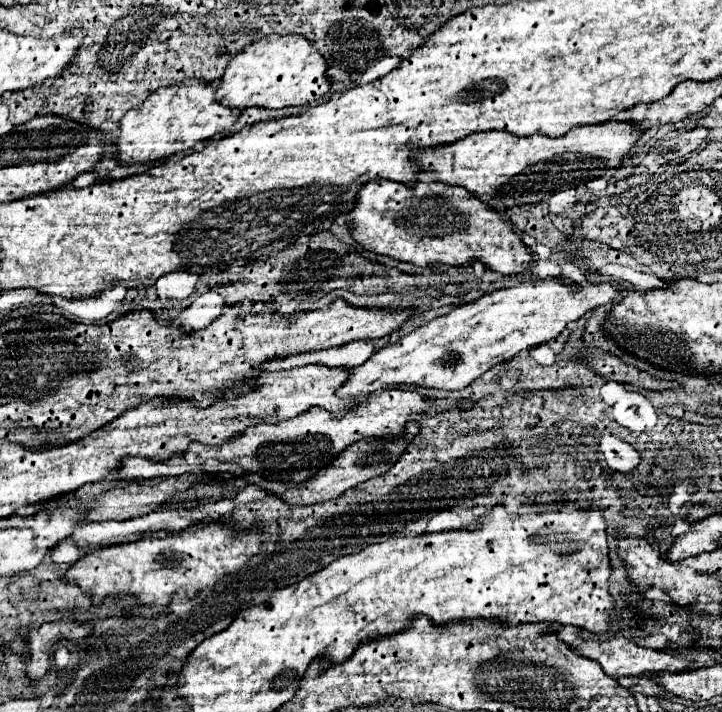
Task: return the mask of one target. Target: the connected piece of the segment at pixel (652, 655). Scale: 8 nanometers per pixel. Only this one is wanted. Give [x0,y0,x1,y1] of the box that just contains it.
[576,637,688,677]

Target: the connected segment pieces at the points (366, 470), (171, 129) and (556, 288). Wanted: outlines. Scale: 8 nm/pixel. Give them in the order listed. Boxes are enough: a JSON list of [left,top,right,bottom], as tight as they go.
[[232,437,410,505],[116,79,242,165],[336,277,620,397]]

